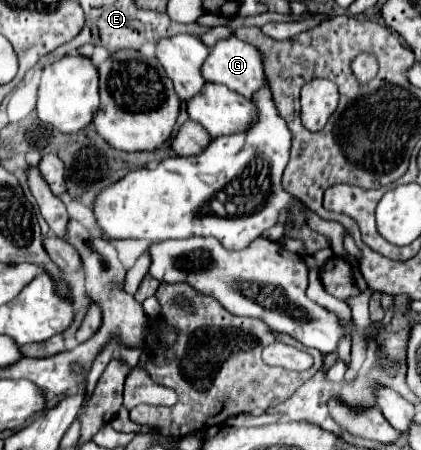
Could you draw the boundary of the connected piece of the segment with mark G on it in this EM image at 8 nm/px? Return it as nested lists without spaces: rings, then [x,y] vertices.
[[[228,37],[228,39],[218,41],[210,49],[210,55],[202,65],[202,75],[208,83],[226,85],[228,89],[252,99],[254,93],[266,85],[266,71],[264,71],[262,59],[264,59],[262,53],[254,45],[246,45],[244,41],[240,41],[236,37]]]

